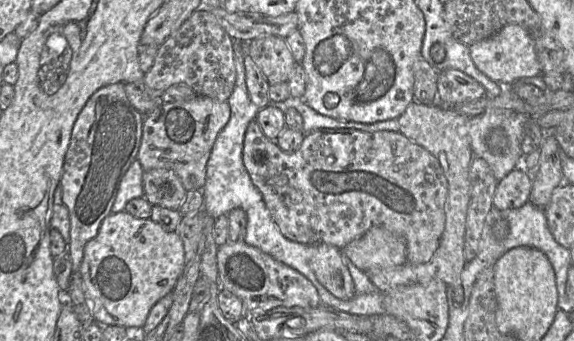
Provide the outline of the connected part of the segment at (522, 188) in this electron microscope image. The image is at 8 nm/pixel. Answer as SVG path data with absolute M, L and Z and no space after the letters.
M516 167L498 182L493 207L499 211L520 208L529 201L531 188L531 172Z

